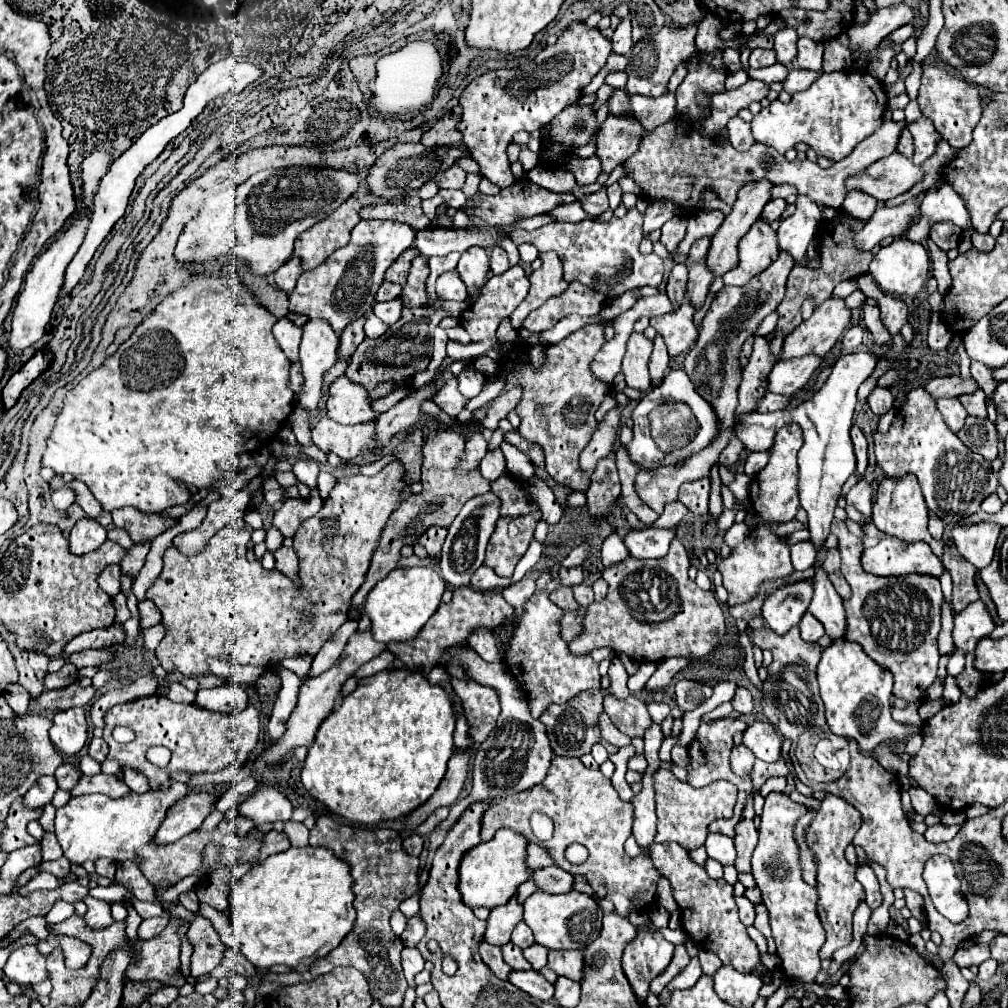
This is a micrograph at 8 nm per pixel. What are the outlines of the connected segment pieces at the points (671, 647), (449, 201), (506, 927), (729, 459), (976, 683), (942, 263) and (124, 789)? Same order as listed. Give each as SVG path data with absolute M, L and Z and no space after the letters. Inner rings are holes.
M674 538L664 558L638 560L626 558L604 568L602 578L608 582L608 596L598 604L590 604L586 616L586 632L572 640L572 656L588 656L596 648L610 648L626 654L636 664L662 662L670 656L702 658L714 650L726 634L724 612L714 592L704 592L688 578L690 558L684 544ZM660 614L666 618L660 620Z
M440 189L438 194L444 198L444 201L448 207L453 207L457 210L459 209L459 204L463 204L463 201L466 201L466 196L461 189Z
M516 894L506 904L492 908L484 940L496 946L508 944L510 934L518 922L522 922L522 904L518 904L518 894Z
M732 436L730 442L728 442L728 446L722 450L718 464L720 464L720 466L732 466L732 464L738 460L738 456L740 456L742 450L744 450L742 444L738 444L738 440L734 440L734 436Z
M966 654L966 668L964 668L964 672L956 678L960 690L962 690L964 694L968 694L968 696L974 696L974 692L978 692L978 688L980 688L980 684L982 684L982 678L984 678L982 672L974 666L974 660L976 660L974 654Z
M932 240L928 242L928 252L930 252L930 260L932 260L932 276L938 280L938 292L946 294L950 290L950 284L952 284L946 252L940 250Z
M100 772L100 774L94 774L94 776L82 776L80 782L76 784L76 788L70 791L70 794L72 797L77 797L96 792L106 794L110 798L122 798L122 796L130 794L130 788L118 776Z

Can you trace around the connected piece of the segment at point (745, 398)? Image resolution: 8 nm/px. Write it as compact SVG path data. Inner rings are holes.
M756 336L754 338L754 352L752 352L752 358L750 362L744 366L744 380L740 384L740 390L738 390L738 408L736 408L736 416L738 412L750 412L754 410L754 404L758 402L758 396L764 396L764 386L766 386L766 376L770 374L770 368L776 364L776 358L770 350L770 338L766 336Z

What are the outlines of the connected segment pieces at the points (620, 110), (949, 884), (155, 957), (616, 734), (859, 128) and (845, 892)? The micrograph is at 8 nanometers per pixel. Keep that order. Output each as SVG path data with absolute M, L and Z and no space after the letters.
M614 90L614 94L608 98L610 116L634 116L630 108L630 94L626 90Z
M932 856L926 862L924 880L940 914L950 922L962 922L968 916L968 902L960 892L960 880L948 856Z
M170 918L166 930L146 942L140 942L142 958L138 964L130 962L126 976L136 982L160 980L164 986L182 986L182 976L174 976L180 968L180 936L178 928L186 924L182 918Z
M602 712L600 714L600 718L598 718L598 724L600 724L600 732L602 732L602 738L604 740L608 740L610 744L614 744L614 746L626 746L626 744L630 744L632 740L630 740L630 736L626 736L626 734L622 734L614 724L612 724L612 720L606 716L606 712Z
M836 70L822 74L808 90L792 96L788 104L774 100L762 108L752 120L752 134L758 142L776 148L786 154L798 142L808 144L818 156L826 156L834 162L848 156L856 144L872 136L880 128L888 100L878 100L868 86L864 72Z
M828 794L822 800L818 816L814 818L812 826L806 830L808 844L810 848L814 848L818 860L818 884L816 884L820 896L818 914L826 930L826 942L820 950L820 960L830 960L838 948L844 948L852 942L852 914L858 908L858 902L864 898L864 888L854 876L856 868L846 862L844 850L852 842L858 828L860 828L860 812L846 800Z

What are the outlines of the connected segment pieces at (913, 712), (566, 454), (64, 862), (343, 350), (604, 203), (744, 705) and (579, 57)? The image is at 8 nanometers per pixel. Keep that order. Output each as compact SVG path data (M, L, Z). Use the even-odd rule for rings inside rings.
M908 706L908 708L904 708L904 710L892 710L892 718L894 718L896 722L904 724L904 726L912 726L912 728L918 728L918 730L920 730L922 720L920 720L916 708L918 708L918 706Z
M588 324L558 344L550 344L544 348L544 362L540 368L534 368L530 362L530 354L526 348L518 346L512 350L510 356L502 358L498 370L494 374L484 372L484 382L504 378L504 392L520 386L522 398L516 406L520 416L520 436L528 442L534 442L542 448L546 456L546 470L548 474L572 488L586 492L590 482L582 476L578 456L590 442L592 434L596 432L596 418L594 412L604 402L604 398L612 392L612 384L600 380L590 370L590 364L596 352L604 346L604 326L602 324Z
M62 856L62 858L54 860L54 862L42 862L40 868L42 868L44 872L54 874L56 878L62 878L62 876L68 876L68 874L70 874L70 860Z
M368 314L356 318L354 322L350 322L340 335L340 348L338 348L338 356L340 358L348 358L350 354L354 353L354 350L358 348L358 344L366 338L364 336L364 324L366 324L366 318Z
M600 190L600 192L594 192L590 196L584 196L580 198L582 200L582 208L588 212L588 216L598 216L598 214L604 214L610 206L608 206L608 196L606 196L606 190Z
M740 686L740 688L736 690L736 696L732 698L732 706L734 706L734 710L740 712L740 714L750 714L750 712L752 712L752 696L750 696L748 688Z
M574 22L562 32L556 44L546 46L536 60L524 64L522 68L494 70L472 80L460 96L462 120L458 122L458 130L462 132L462 142L478 162L482 176L500 188L510 186L514 182L514 174L510 172L506 148L512 136L520 130L534 132L542 128L566 106L576 102L582 96L584 86L588 86L598 70L606 64L610 52L612 44L600 34L598 28L588 28L582 22Z

